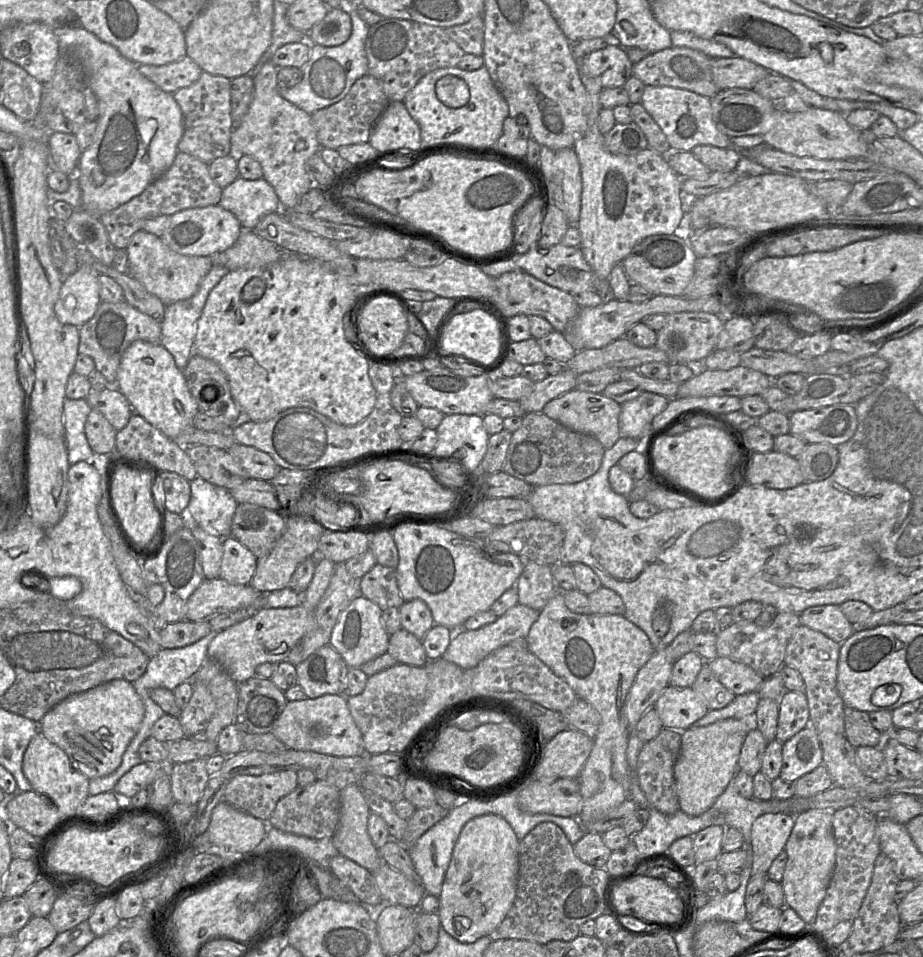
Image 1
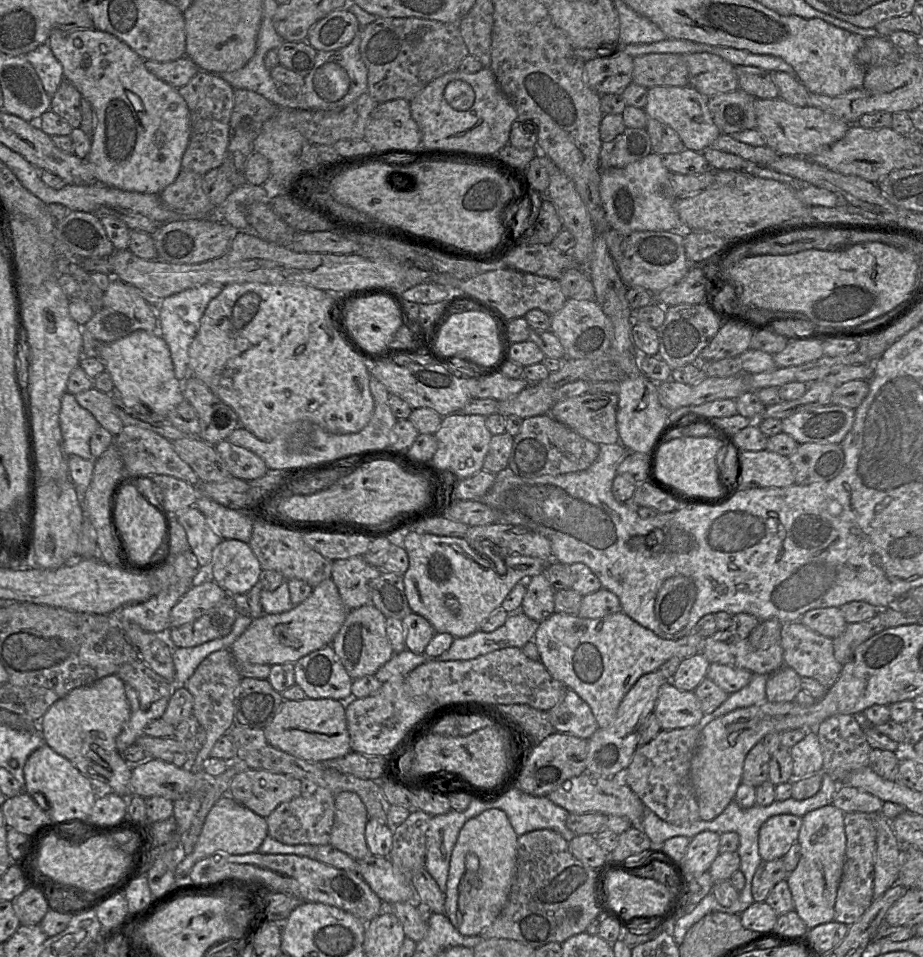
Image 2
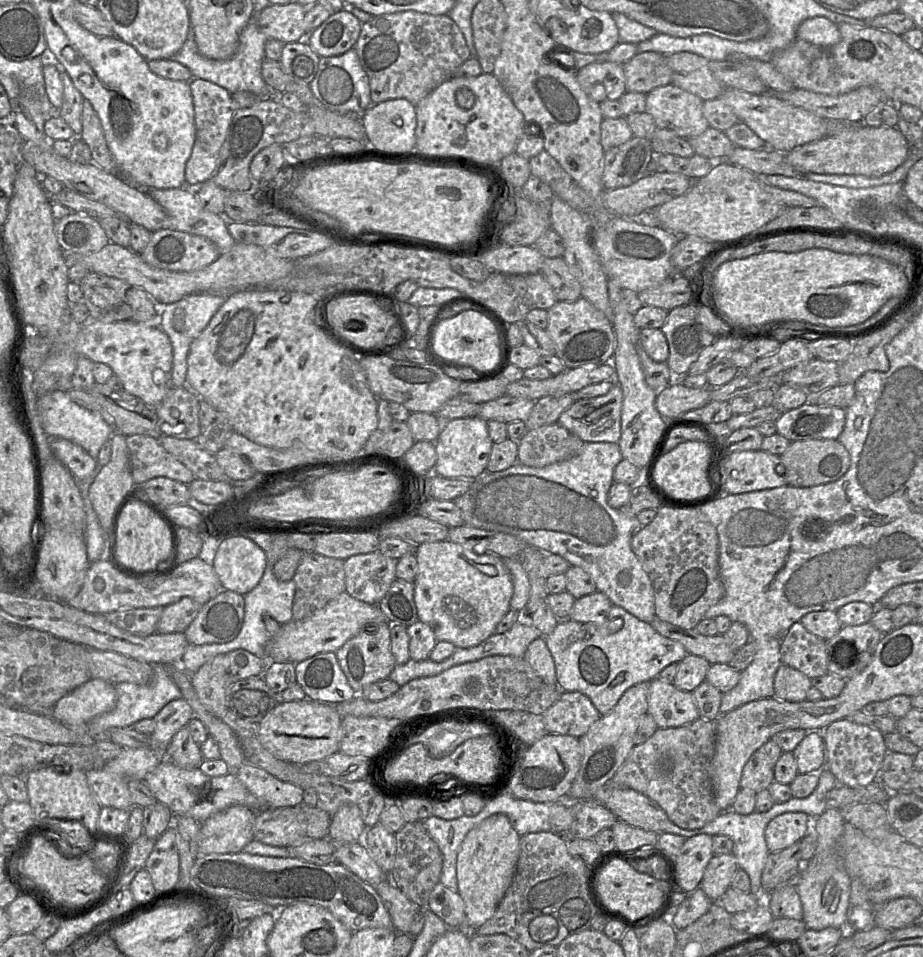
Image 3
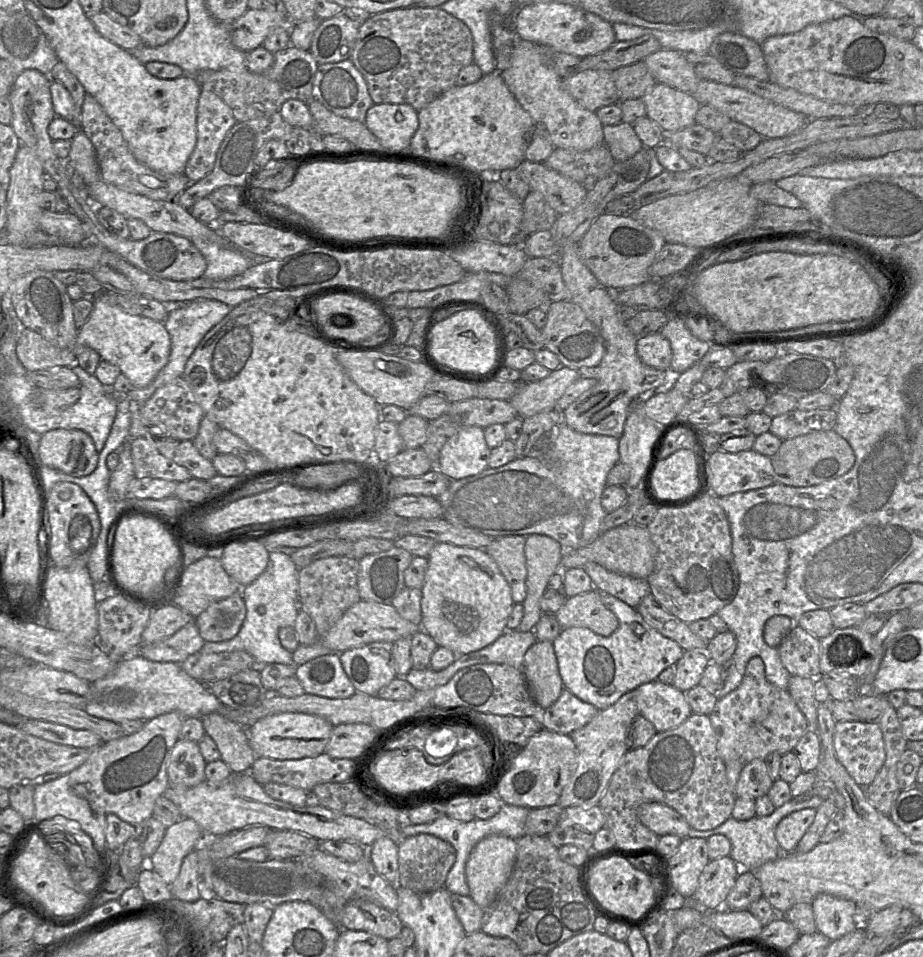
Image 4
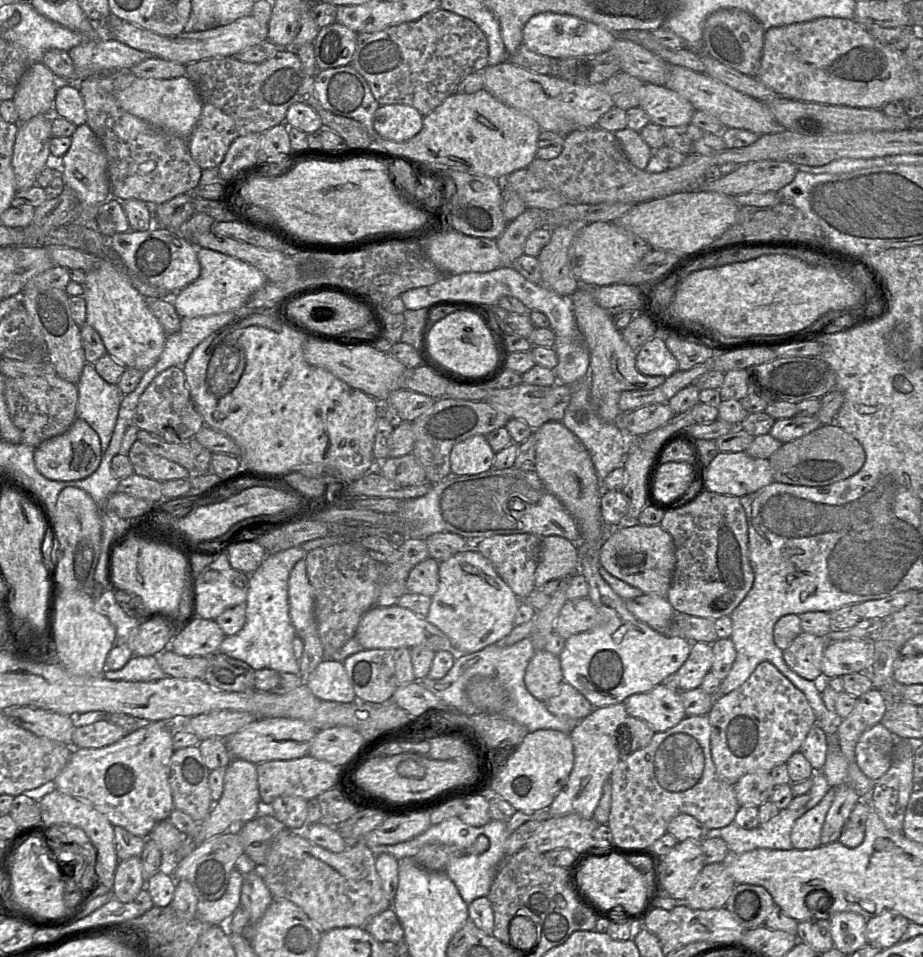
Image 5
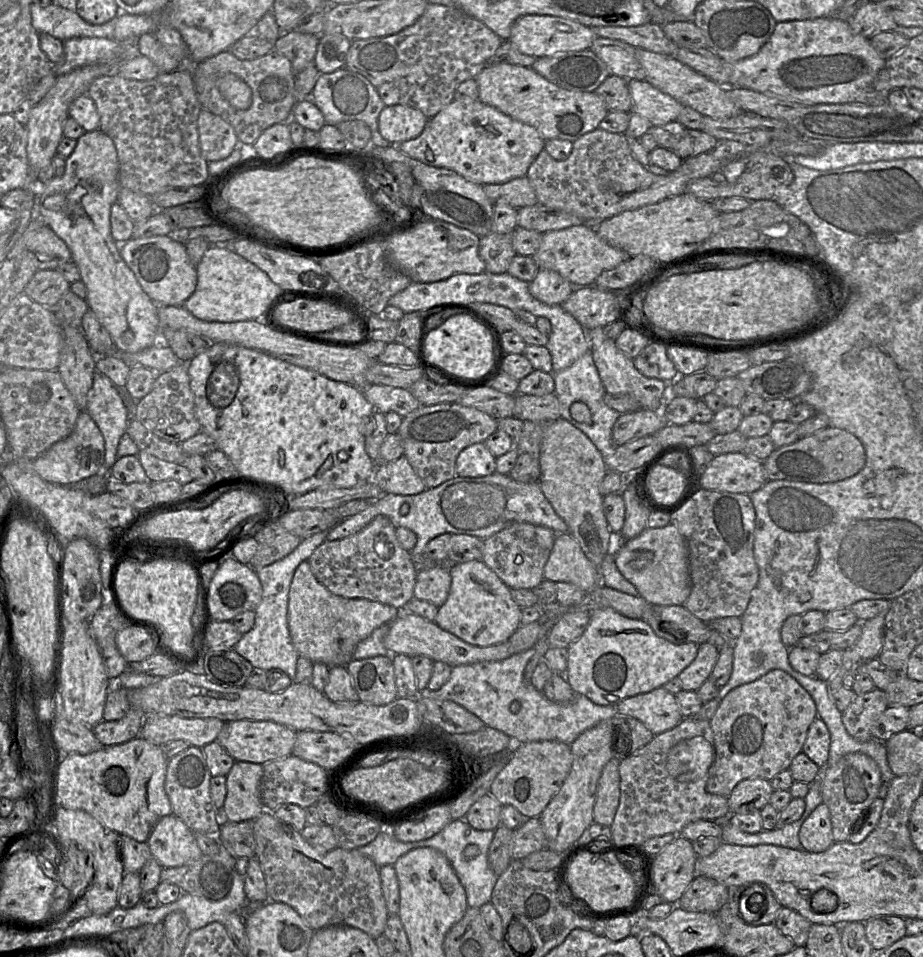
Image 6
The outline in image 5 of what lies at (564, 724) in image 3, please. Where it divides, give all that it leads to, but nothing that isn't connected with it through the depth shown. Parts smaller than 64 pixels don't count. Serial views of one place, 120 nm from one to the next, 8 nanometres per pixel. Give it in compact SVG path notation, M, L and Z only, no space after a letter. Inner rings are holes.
M563 682L558 695L545 702L547 709L558 717L582 720L592 713L594 706L573 686Z

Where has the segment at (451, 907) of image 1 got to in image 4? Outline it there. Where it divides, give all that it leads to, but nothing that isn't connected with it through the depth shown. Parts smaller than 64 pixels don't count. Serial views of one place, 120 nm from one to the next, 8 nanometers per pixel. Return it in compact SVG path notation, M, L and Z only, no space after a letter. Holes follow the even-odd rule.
M500 834L483 838L471 851L465 866L466 882L469 896L482 909L488 909L506 884L512 873L516 854L517 840Z

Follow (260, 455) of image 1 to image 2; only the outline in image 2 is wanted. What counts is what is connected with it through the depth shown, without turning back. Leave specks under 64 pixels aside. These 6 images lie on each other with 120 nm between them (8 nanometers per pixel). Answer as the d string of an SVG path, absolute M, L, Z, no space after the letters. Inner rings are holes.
M228 439L219 442L215 448L231 477L248 482L264 476L268 471L262 458L246 448L232 444Z

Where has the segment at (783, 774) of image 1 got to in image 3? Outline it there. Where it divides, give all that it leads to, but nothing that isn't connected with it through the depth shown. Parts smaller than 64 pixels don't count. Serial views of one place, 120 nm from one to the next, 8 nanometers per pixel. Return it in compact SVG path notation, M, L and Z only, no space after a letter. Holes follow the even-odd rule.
M807 731L792 752L798 774L819 773L826 766L826 750L821 731Z

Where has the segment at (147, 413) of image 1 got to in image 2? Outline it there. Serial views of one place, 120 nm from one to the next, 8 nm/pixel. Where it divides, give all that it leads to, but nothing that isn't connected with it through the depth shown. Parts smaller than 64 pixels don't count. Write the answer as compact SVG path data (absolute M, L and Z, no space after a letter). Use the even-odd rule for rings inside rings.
M135 331L102 346L98 358L112 378L114 391L132 403L141 403L153 412L167 417L172 409L185 400L183 382L175 376L169 347L158 333Z

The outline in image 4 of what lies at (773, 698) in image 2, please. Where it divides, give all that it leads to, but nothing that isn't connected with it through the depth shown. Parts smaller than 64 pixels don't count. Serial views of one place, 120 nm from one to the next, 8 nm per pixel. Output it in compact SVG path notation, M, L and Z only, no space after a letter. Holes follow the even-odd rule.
M791 675L787 690L806 717L810 729L816 731L819 704L815 699L815 678Z

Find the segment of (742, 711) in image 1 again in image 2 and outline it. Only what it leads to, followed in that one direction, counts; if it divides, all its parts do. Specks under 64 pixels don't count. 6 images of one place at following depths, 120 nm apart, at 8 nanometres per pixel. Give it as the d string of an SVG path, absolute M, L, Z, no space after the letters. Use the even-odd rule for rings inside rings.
M753 674L749 684L739 691L729 694L726 701L713 713L704 715L704 722L709 722L738 708L749 707L767 701L766 682L768 676L769 675Z

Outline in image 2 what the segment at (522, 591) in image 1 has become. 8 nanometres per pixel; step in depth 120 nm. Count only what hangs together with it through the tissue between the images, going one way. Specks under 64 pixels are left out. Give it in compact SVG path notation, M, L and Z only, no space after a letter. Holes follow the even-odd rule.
M544 573L533 576L527 580L521 611L540 623L555 613L554 595L555 590Z

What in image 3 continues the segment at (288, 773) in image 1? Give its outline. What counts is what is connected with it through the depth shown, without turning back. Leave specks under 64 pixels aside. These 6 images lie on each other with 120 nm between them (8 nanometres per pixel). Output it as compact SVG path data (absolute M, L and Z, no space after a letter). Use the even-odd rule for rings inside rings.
M244 763L234 772L240 782L261 801L261 810L291 807L303 802L303 789L279 780L267 771Z

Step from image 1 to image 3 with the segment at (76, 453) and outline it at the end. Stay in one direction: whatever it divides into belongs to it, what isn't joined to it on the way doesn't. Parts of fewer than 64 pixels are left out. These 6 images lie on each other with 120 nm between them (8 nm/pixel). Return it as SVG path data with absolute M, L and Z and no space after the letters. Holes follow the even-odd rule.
M52 391L38 399L41 423L49 438L67 439L81 446L95 460L102 445L112 436L114 428L110 426L101 413L86 409L73 402L66 391Z

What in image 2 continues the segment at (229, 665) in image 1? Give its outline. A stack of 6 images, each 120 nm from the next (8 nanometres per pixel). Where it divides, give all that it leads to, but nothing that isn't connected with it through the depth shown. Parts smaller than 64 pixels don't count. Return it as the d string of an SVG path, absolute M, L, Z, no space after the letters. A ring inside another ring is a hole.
M332 578L326 579L313 588L311 595L288 612L265 614L253 619L249 627L232 644L237 664L296 663L300 658L331 645L342 627L348 609L342 602L338 588Z

